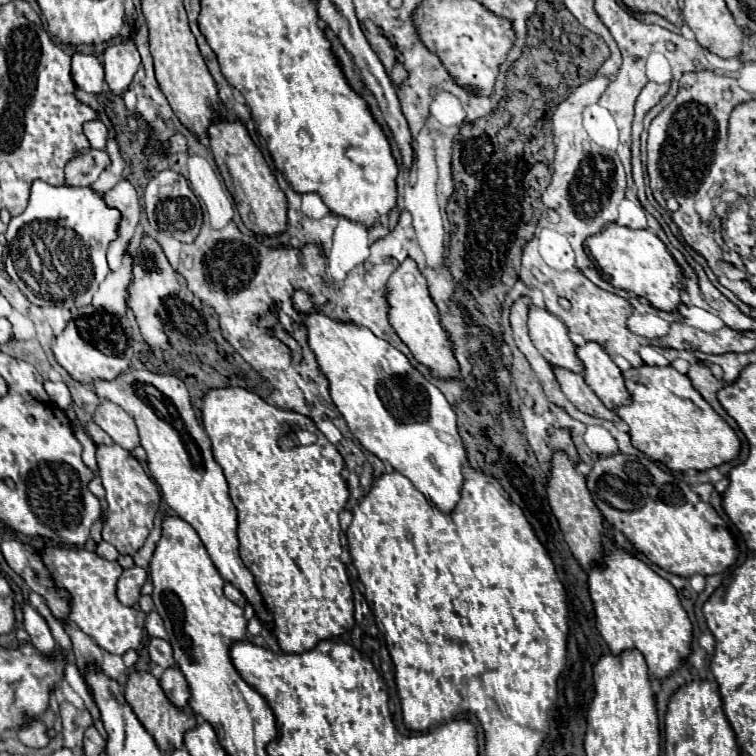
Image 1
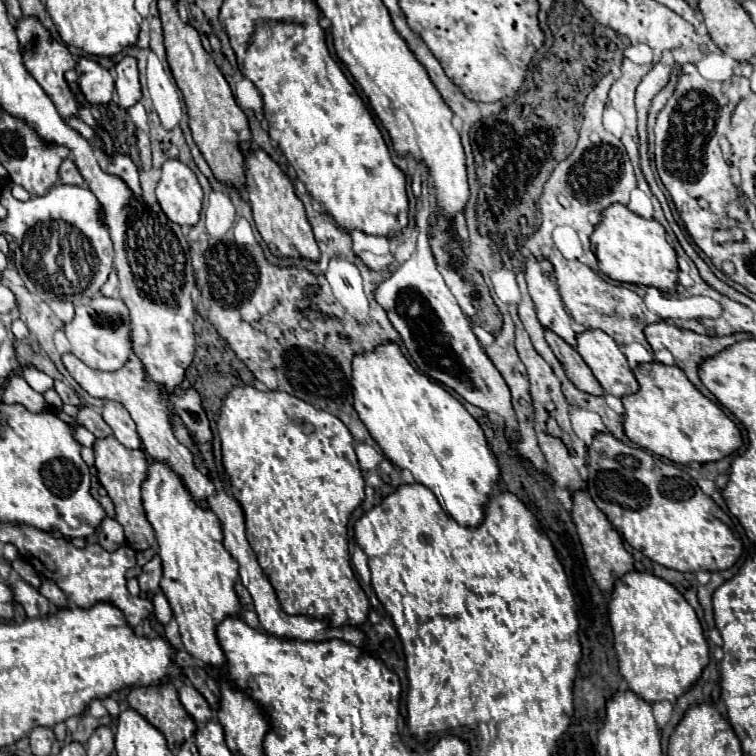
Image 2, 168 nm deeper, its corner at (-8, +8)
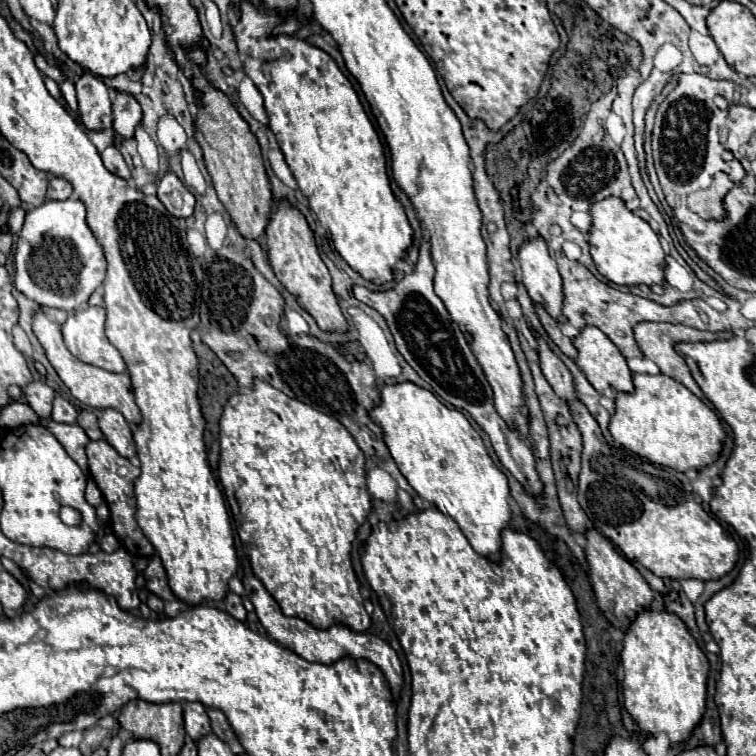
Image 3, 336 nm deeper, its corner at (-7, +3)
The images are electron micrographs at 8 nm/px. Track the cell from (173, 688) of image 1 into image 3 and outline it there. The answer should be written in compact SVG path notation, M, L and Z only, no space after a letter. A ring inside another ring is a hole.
M187 701L187 703L183 703L183 711L185 711L185 731L191 739L197 741L203 735L211 733L211 723L209 723L203 703Z

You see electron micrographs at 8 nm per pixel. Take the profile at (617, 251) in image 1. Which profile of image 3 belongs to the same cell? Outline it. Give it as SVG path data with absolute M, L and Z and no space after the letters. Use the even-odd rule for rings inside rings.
M607 197L591 207L593 225L589 231L591 257L597 271L615 285L663 285L665 283L665 253L659 235L647 221L633 215L617 197Z

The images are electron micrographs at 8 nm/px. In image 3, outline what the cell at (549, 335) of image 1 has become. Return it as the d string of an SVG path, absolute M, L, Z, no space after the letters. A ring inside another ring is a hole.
M541 237L527 241L519 249L519 265L523 271L523 285L527 287L531 301L543 305L555 321L561 321L563 281L557 271L557 263L549 257L547 245Z

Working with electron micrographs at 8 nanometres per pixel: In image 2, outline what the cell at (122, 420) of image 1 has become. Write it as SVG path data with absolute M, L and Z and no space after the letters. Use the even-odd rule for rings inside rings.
M104 400L104 408L102 408L102 418L104 422L112 428L116 440L130 448L130 450L136 450L140 448L142 440L136 432L136 424L134 420L130 418L130 414L126 412L126 408L120 404L120 402L114 402L114 400Z

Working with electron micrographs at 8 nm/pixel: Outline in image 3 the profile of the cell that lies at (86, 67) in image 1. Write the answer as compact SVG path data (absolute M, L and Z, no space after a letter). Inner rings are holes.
M83 73L75 81L75 87L77 87L77 101L83 125L91 131L111 127L113 117L111 117L109 87L93 73Z

